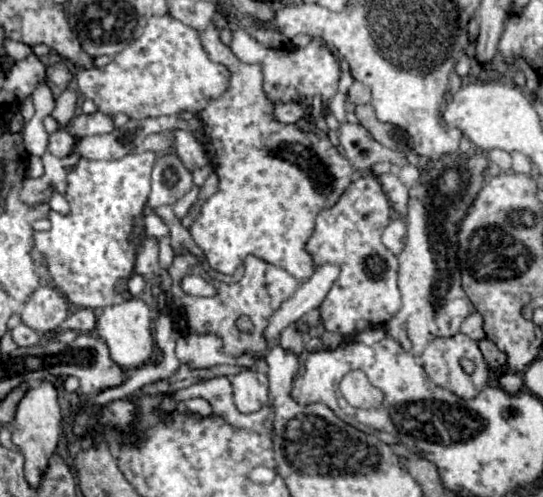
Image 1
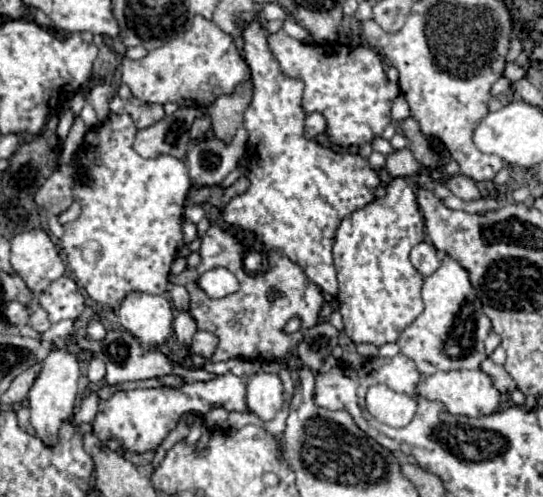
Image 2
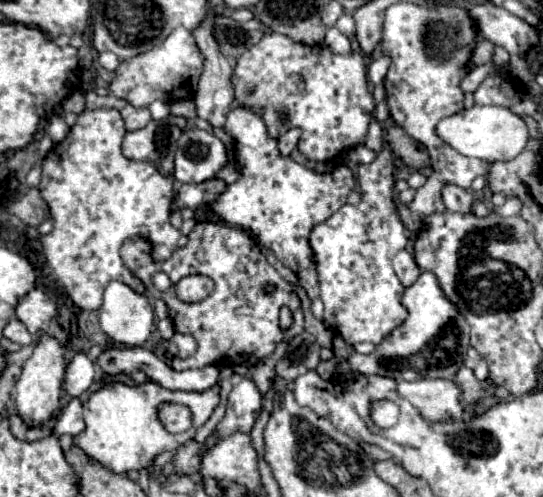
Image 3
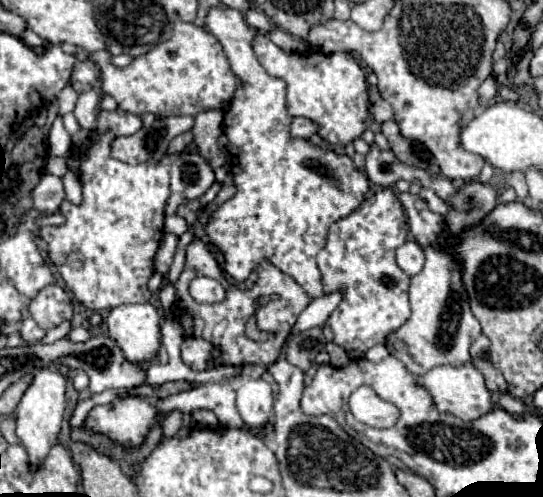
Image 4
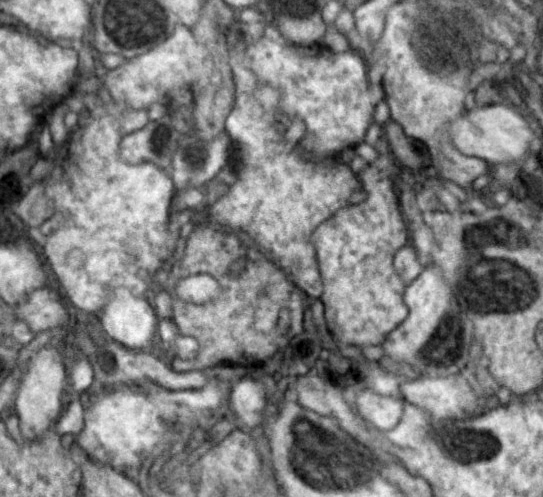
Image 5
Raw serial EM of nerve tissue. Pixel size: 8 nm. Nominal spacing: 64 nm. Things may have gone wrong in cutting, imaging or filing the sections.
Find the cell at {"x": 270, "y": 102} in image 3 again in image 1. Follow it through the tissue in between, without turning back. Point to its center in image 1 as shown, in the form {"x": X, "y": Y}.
{"x": 290, "y": 75}

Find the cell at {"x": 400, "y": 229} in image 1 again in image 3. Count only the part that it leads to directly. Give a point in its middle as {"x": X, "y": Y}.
{"x": 405, "y": 266}

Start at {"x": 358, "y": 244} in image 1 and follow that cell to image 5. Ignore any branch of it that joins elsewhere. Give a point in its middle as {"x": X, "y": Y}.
{"x": 363, "y": 296}

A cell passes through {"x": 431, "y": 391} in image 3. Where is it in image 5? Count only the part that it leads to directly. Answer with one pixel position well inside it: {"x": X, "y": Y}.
{"x": 451, "y": 398}

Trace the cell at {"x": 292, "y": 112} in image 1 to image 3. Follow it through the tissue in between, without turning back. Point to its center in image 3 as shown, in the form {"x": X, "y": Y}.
{"x": 287, "y": 144}

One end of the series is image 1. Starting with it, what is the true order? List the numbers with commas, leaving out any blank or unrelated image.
1, 4, 2, 5, 3

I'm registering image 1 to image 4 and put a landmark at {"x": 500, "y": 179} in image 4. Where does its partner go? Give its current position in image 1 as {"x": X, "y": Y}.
{"x": 480, "y": 155}

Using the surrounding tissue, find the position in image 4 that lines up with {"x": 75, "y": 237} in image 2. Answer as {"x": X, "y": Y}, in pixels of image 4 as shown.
{"x": 59, "y": 246}

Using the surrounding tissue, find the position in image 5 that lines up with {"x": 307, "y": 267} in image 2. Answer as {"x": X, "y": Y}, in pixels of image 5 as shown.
{"x": 292, "y": 272}

